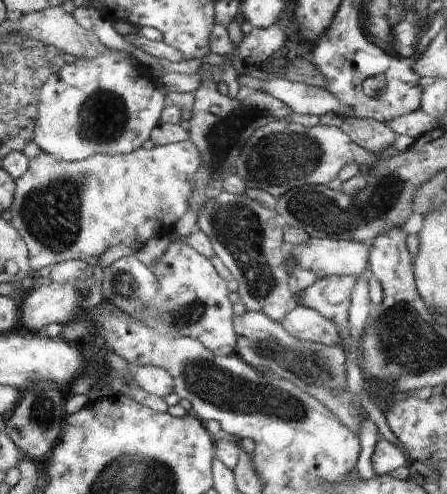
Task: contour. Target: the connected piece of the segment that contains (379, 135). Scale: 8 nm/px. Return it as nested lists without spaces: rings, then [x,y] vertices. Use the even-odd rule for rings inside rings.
[[[346,117],[340,128],[356,145],[373,154],[388,149],[397,136],[388,124],[366,118]]]

